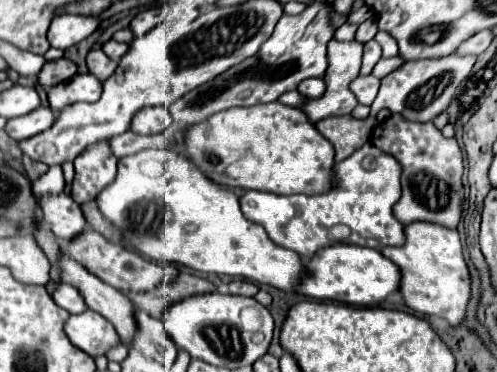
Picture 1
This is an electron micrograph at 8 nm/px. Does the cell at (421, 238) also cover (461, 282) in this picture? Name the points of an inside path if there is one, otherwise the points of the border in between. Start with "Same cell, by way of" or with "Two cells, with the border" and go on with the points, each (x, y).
Same cell, by way of (439, 274)

